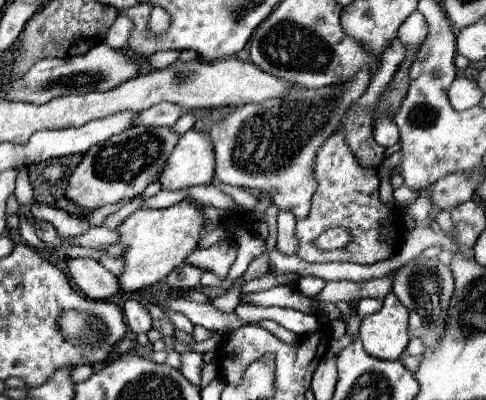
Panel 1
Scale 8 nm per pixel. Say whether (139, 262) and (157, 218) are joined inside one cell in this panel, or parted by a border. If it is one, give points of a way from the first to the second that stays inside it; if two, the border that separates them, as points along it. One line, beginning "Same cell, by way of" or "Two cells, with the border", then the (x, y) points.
Same cell, by way of (144, 237)

